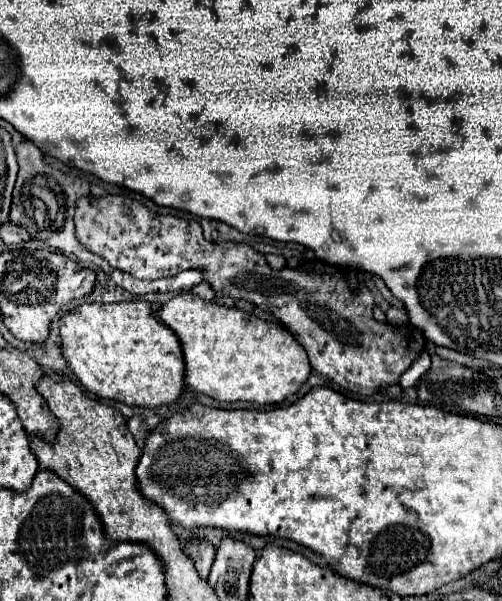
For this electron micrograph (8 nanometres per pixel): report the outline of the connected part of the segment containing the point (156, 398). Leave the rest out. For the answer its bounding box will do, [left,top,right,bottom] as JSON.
[60,300,184,408]

